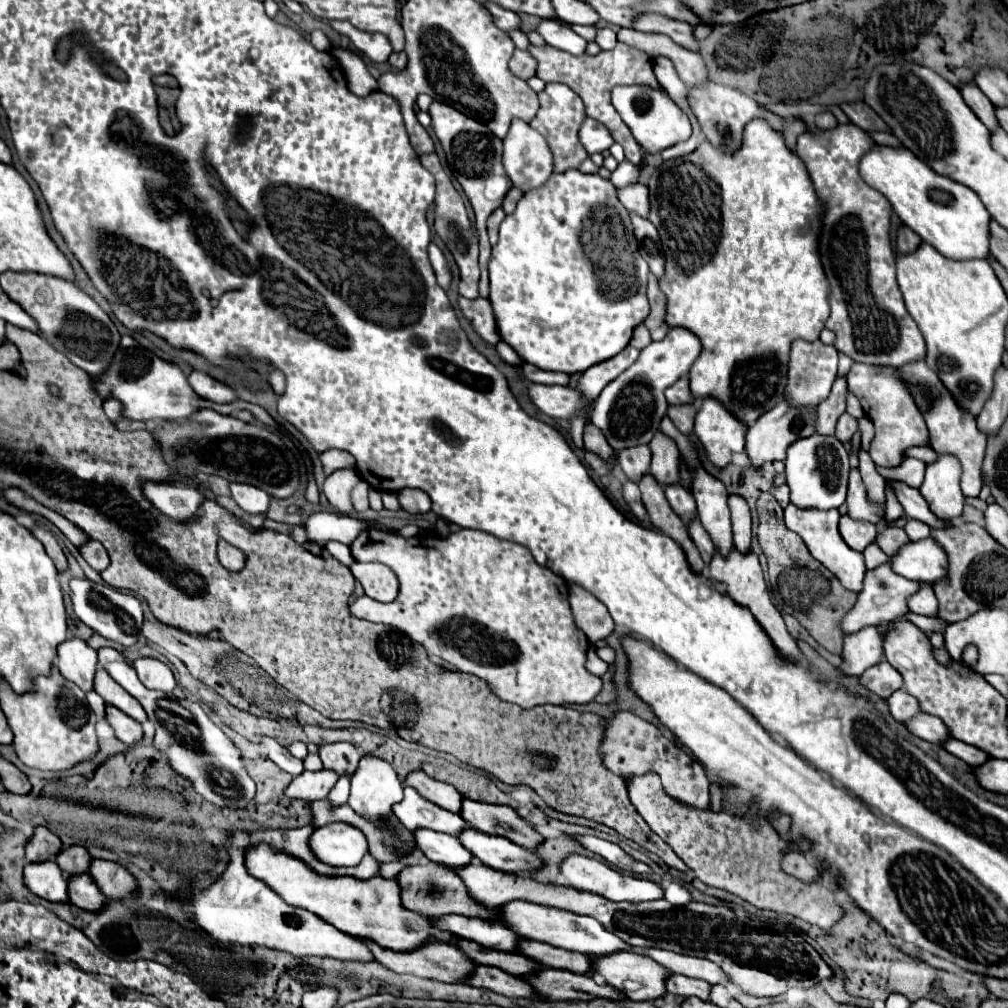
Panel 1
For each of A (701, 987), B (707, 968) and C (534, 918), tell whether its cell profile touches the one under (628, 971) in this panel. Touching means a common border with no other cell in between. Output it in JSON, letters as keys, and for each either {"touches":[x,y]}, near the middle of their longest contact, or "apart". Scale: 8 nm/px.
{"A":{"touches":[666,981]},"B":{"touches":[657,962]},"C":{"touches":[613,954]}}

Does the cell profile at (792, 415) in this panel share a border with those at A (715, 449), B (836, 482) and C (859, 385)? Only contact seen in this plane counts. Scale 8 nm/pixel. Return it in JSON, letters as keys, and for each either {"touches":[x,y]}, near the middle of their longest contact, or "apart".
{"A":{"touches":[745,439]},"B":{"touches":[794,443]},"C":"apart"}

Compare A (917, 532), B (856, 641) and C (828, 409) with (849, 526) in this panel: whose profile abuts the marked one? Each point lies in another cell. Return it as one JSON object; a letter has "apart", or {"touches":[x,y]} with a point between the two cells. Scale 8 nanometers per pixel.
{"A":"apart","B":"apart","C":"apart"}

